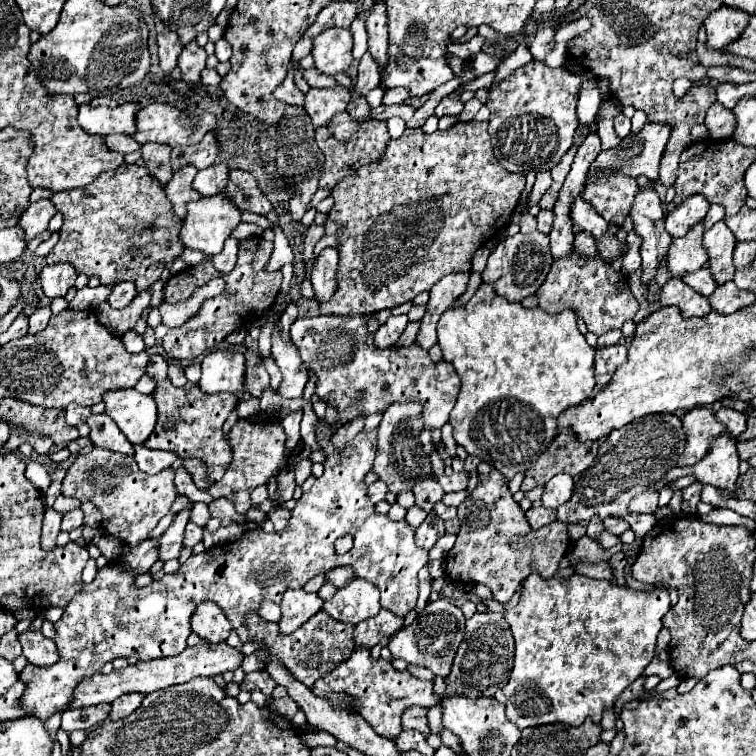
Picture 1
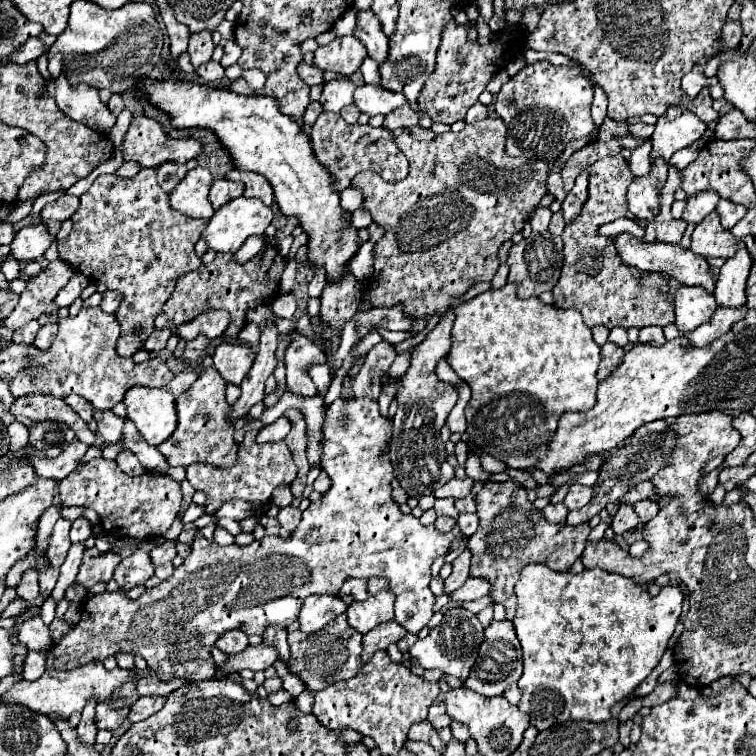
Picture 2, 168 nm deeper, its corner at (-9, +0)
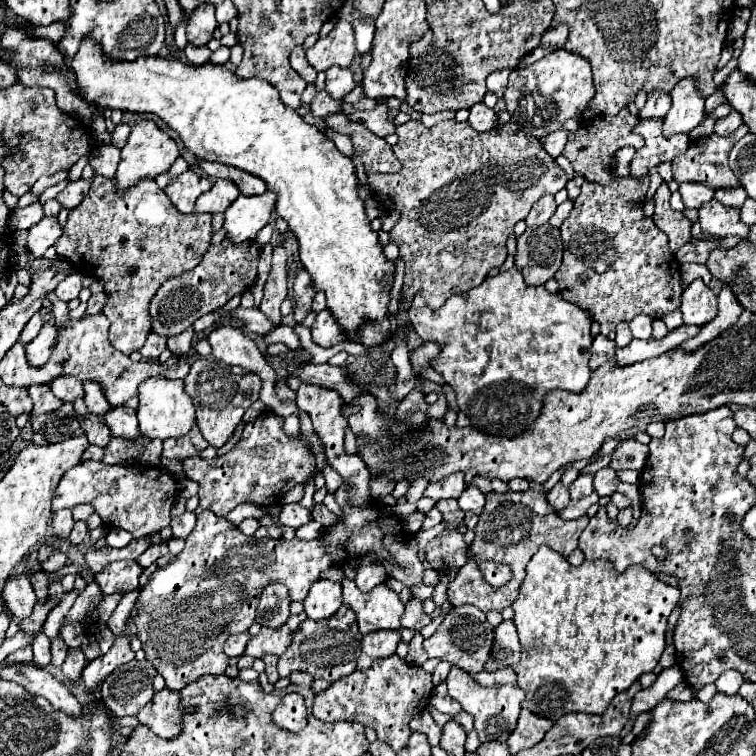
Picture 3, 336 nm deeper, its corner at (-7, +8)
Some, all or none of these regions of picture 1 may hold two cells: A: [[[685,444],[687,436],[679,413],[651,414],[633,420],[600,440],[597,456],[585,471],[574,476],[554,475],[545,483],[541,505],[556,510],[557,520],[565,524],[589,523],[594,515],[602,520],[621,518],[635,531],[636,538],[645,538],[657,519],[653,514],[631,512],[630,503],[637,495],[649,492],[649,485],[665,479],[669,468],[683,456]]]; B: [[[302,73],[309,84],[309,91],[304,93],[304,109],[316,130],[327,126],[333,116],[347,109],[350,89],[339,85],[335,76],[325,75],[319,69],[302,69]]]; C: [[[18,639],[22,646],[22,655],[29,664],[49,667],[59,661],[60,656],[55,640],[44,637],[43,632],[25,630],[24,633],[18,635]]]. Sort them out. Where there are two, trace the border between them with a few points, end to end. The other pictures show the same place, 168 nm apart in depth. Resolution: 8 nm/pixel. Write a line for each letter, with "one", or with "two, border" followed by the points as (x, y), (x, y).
A: two, border (572, 476), (573, 490), (570, 498), (556, 510)
B: two, border (338, 84), (332, 87), (309, 88)
C: one

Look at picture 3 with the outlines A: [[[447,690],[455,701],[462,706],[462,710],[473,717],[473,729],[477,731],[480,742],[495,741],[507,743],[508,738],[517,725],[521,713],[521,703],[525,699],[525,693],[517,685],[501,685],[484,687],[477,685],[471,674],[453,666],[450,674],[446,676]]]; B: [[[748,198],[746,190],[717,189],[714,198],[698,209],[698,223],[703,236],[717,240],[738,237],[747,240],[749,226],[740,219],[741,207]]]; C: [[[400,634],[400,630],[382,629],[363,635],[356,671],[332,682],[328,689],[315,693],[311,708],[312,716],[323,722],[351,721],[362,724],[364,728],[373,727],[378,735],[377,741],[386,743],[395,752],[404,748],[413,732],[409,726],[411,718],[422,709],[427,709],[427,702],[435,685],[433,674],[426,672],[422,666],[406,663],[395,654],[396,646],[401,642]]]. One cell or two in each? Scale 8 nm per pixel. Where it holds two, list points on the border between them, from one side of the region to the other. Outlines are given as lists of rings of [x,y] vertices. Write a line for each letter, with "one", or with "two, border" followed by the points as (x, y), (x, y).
A: one
B: two, border (713, 198), (726, 207), (737, 207), (739, 209)
C: two, border (395, 654), (378, 657), (366, 668), (357, 668)

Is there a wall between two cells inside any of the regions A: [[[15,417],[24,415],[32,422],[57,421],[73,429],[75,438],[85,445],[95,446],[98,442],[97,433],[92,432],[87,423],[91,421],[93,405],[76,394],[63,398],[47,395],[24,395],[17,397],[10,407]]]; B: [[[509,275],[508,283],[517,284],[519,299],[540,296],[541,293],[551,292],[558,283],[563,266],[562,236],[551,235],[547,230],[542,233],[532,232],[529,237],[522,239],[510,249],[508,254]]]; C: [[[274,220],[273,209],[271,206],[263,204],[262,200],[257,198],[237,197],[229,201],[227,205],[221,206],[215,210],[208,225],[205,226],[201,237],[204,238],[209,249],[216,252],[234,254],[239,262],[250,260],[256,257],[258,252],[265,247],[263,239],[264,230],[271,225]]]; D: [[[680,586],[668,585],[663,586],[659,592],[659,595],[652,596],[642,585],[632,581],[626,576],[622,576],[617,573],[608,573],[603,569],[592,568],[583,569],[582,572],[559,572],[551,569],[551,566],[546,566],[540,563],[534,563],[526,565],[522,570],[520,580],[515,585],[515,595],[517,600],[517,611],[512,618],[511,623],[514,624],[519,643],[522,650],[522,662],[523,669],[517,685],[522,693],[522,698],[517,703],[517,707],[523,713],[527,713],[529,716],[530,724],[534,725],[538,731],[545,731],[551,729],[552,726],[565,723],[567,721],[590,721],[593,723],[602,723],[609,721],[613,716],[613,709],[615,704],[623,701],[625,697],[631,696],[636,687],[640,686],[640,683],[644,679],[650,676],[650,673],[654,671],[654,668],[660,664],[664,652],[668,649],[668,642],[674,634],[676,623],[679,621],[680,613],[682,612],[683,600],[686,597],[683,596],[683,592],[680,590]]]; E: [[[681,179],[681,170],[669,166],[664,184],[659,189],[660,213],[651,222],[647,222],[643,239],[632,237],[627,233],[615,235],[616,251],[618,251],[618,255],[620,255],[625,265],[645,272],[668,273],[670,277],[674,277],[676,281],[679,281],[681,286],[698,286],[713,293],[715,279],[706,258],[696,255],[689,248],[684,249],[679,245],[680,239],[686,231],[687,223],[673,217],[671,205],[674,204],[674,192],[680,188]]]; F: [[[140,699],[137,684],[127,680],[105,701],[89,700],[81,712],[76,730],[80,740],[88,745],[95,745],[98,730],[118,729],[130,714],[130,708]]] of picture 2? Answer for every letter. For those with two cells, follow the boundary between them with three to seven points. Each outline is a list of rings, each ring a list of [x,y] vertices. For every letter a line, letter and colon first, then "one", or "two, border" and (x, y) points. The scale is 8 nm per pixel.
A: two, border (63, 398), (74, 411), (86, 423)
B: one
C: two, border (261, 236), (250, 236), (234, 254)
D: one
E: two, border (642, 239), (648, 242), (678, 244)
F: two, border (99, 702), (95, 706), (94, 715), (94, 724), (98, 729)

